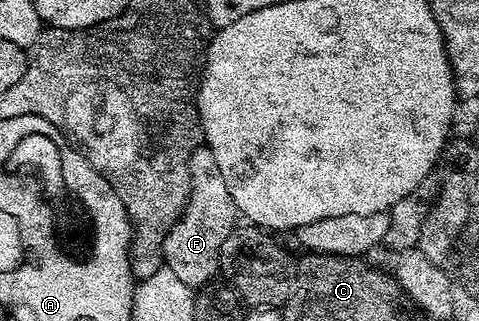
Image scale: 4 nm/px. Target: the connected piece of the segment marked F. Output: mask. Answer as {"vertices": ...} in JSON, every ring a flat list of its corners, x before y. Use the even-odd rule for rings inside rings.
{"vertices":[[206,145,197,146,190,161,190,196,184,212,164,240,162,260,165,269,171,270,183,284,192,288,213,283,220,270,220,248,224,248,224,240,228,240,236,228,237,222,234,221,239,218,232,192,228,192,228,184,224,184,224,175,216,164,216,156,212,156]]}

